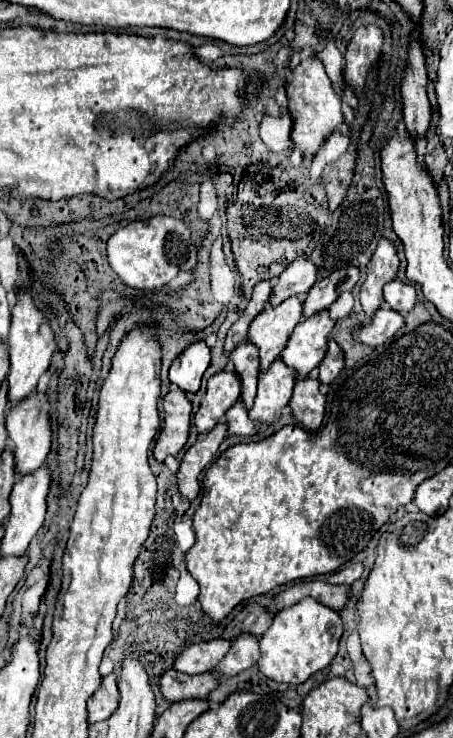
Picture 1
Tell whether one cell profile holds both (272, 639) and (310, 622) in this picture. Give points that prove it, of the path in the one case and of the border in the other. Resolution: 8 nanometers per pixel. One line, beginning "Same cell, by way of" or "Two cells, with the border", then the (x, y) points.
Same cell, by way of (303, 638)

